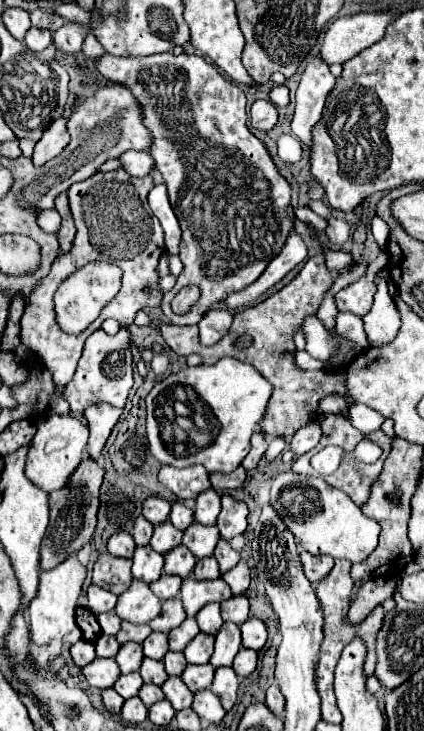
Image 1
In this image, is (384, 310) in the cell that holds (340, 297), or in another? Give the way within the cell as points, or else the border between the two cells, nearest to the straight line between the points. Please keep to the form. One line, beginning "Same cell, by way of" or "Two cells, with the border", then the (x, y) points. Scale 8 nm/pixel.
Two cells, with the border (362, 317), (366, 316), (373, 307), (377, 291), (377, 285), (375, 284), (377, 272), (388, 267)

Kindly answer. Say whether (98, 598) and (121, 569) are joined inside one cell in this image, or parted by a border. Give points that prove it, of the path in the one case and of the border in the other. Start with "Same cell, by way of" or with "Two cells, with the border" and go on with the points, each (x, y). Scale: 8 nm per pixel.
Two cells, with the border (93, 584), (96, 584), (97, 586), (99, 586), (99, 588), (103, 588), (103, 590), (116, 594), (118, 597)

